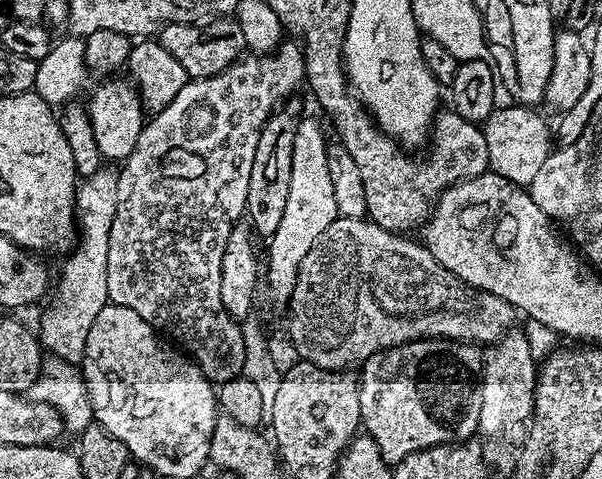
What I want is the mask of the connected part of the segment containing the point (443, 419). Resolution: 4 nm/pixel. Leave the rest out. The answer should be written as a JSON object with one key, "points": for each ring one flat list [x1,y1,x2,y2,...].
{"points":[[420,339,417,341,406,341,404,345,394,345,392,349,384,349,381,353,374,353,366,361,362,362,361,370,357,380,359,382,359,394,361,395,361,425,366,436,377,443,381,455,388,463,397,463,409,455,413,455,422,449,431,449,435,445,450,445,452,443,467,443,476,436,479,428,479,382,483,372,483,353,480,346,465,341,445,341,442,339]]}

